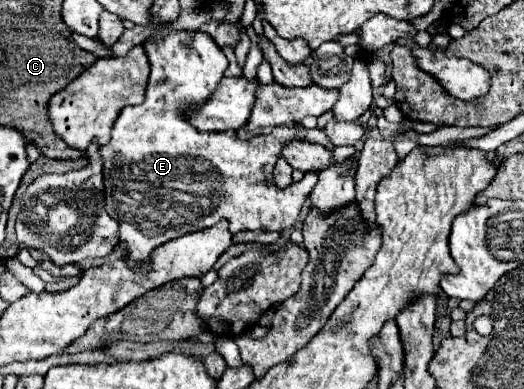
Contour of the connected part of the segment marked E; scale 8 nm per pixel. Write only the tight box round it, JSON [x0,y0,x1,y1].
[101,30,319,272]

